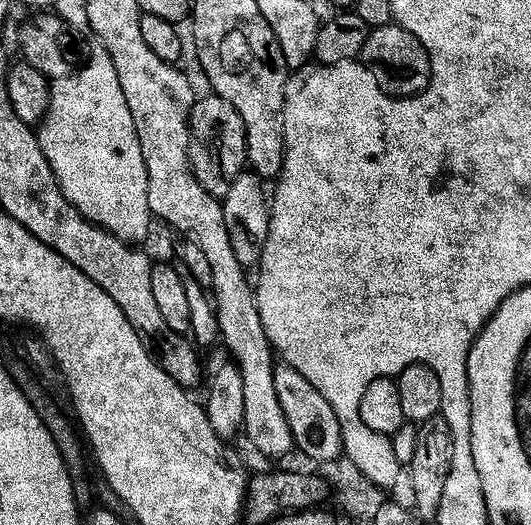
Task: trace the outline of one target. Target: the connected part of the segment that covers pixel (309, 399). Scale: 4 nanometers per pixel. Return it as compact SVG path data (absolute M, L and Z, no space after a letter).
M285 362L275 363L274 381L280 410L284 410L284 418L288 418L288 430L292 430L294 448L318 464L330 464L337 456L341 457L343 451L340 422L336 418L336 410L328 406L320 390L316 390L316 386L312 386L312 382L308 382L308 378L300 374L300 370Z

